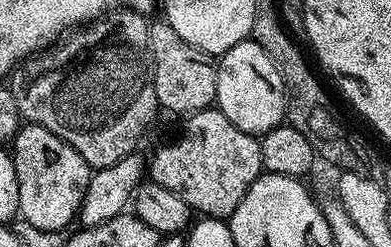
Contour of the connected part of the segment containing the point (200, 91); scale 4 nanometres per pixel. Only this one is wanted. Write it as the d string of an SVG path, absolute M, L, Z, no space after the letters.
M154 20L149 27L149 46L153 56L153 82L157 104L169 113L188 115L210 108L217 99L217 61L199 47L191 47L165 20Z

